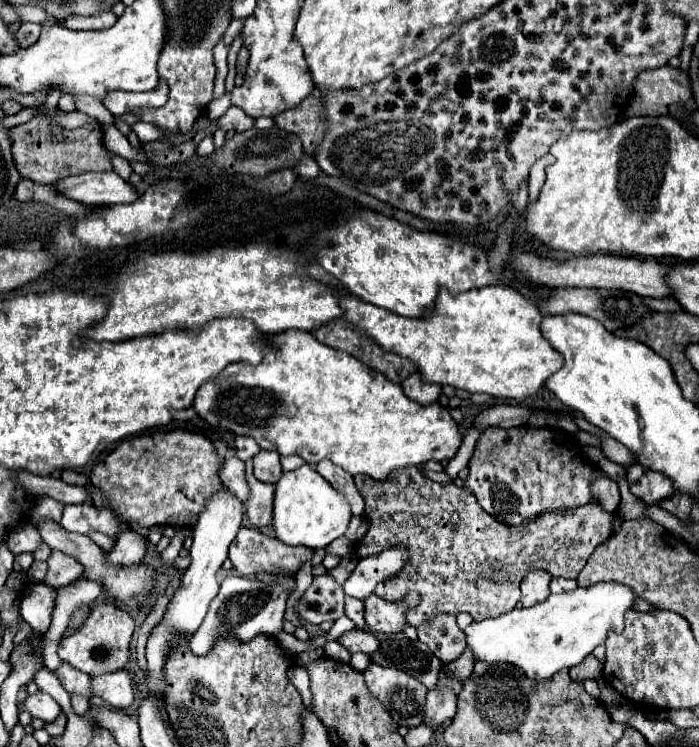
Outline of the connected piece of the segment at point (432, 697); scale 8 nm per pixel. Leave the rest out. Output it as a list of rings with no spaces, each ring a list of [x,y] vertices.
[[[440,681],[436,689],[426,693],[426,723],[432,727],[440,727],[444,721],[450,721],[456,715],[456,693]]]

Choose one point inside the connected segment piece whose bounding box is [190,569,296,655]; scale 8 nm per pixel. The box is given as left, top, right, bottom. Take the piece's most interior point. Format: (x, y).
(254, 607)

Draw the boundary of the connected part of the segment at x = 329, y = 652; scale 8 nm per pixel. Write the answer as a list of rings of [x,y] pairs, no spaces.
[[[326,641],[324,653],[326,653],[326,657],[336,659],[336,661],[344,661],[344,663],[350,661],[350,653],[338,641]]]

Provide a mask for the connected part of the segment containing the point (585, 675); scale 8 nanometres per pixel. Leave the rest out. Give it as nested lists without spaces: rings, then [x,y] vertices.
[[[588,655],[580,665],[576,665],[576,669],[570,669],[570,679],[580,683],[584,679],[598,679],[600,675],[602,675],[602,663],[594,655]]]

